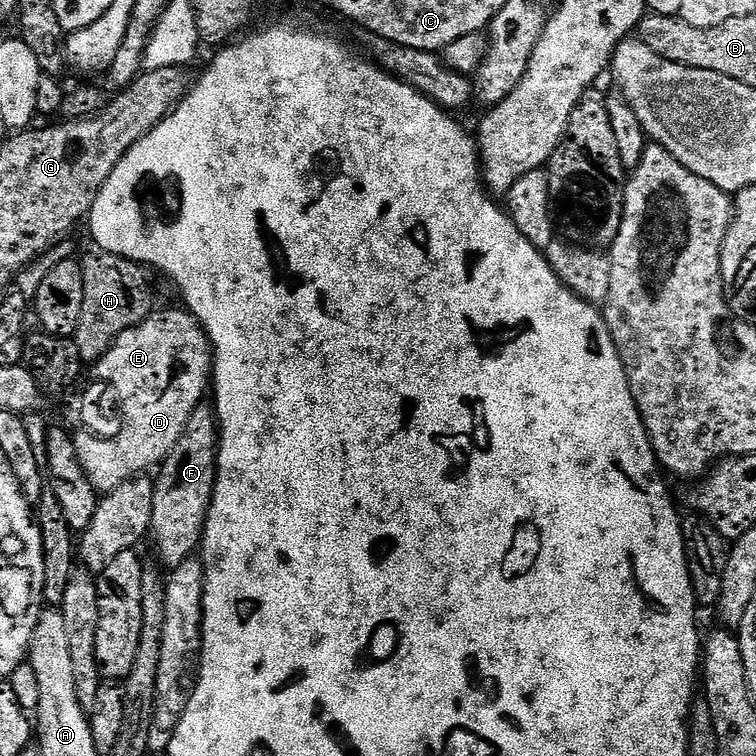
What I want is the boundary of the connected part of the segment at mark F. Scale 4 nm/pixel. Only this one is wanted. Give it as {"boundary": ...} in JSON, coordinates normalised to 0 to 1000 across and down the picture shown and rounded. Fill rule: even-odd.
{"boundary":[[[266,532],[251,548],[245,571],[229,598],[216,608],[212,631],[204,635],[204,669],[198,708],[206,718],[212,741],[224,749],[246,743],[266,724],[275,671],[286,642],[286,599],[288,597],[288,557],[282,536]]]}

